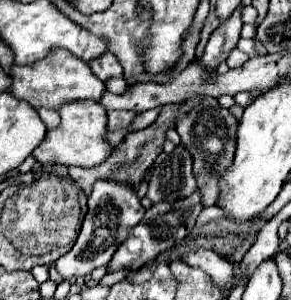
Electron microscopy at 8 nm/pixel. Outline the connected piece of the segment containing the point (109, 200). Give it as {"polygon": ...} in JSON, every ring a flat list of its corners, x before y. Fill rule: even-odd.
{"polygon":[[98,179,92,185,92,193,88,195,88,211,86,211,82,229,78,233,74,247,54,263,58,273,64,279,72,279,72,277,86,277,96,267,104,267,112,259,112,255,120,247,120,243,126,241,130,229,136,223,140,223,144,213,146,213,146,209,142,207,142,203,138,199,136,189,130,189,130,185,122,185,122,183,110,181,110,179]]}

